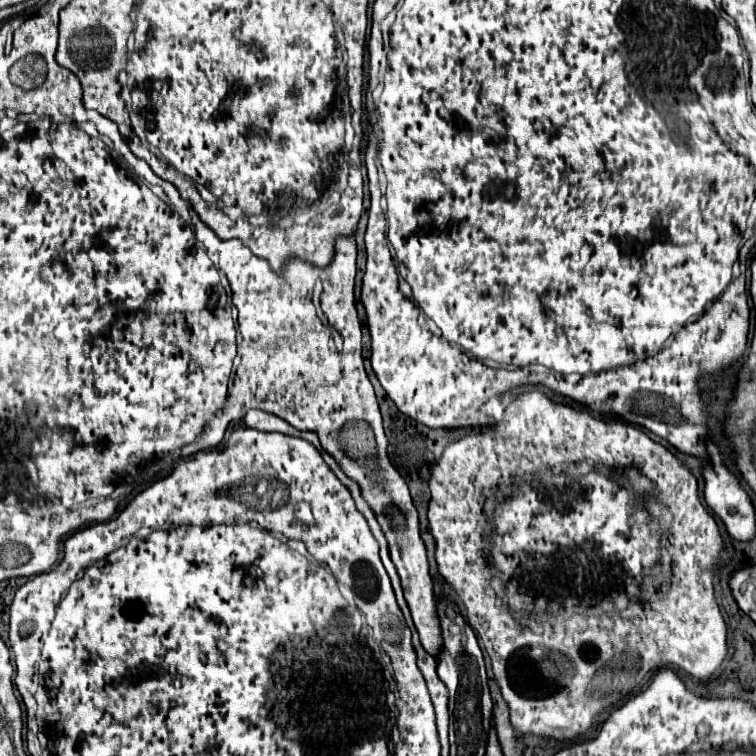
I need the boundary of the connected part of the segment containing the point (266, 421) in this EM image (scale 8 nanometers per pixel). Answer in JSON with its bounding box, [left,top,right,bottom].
[244,409,308,439]

